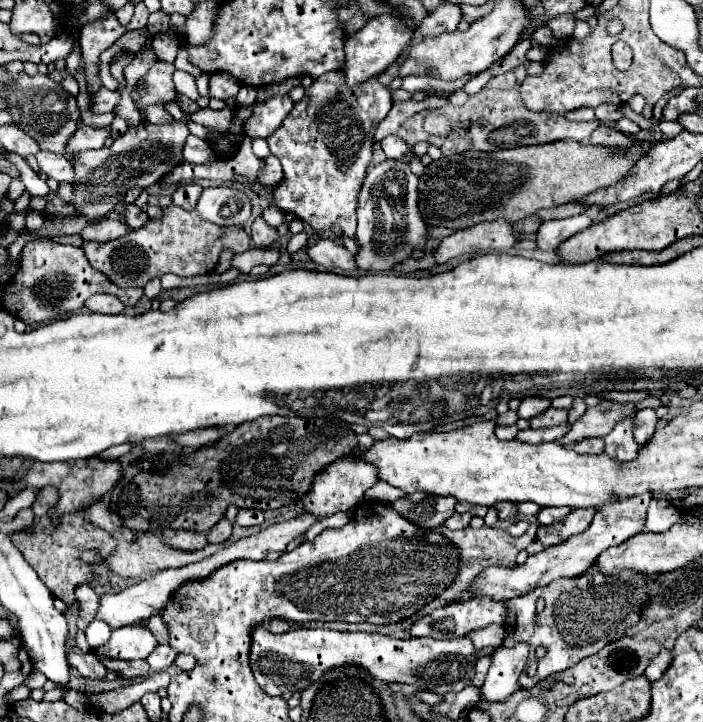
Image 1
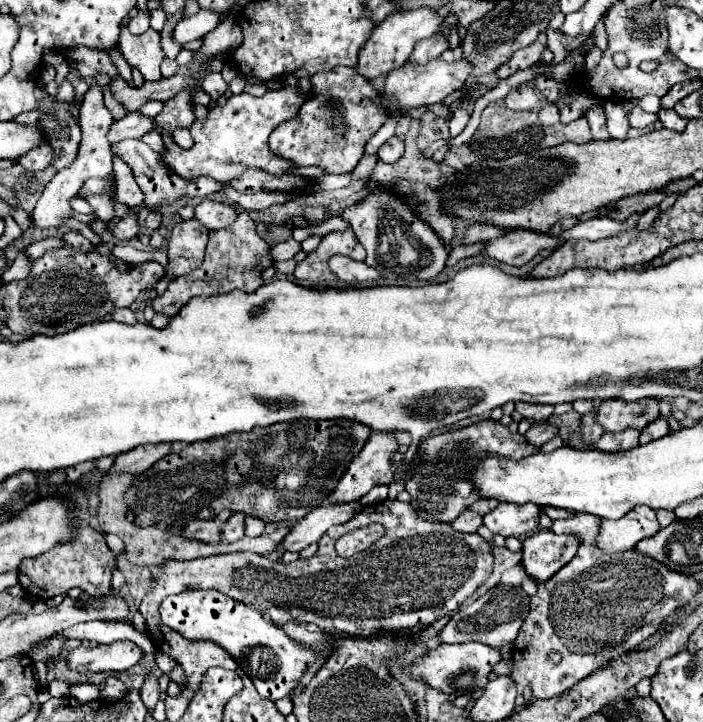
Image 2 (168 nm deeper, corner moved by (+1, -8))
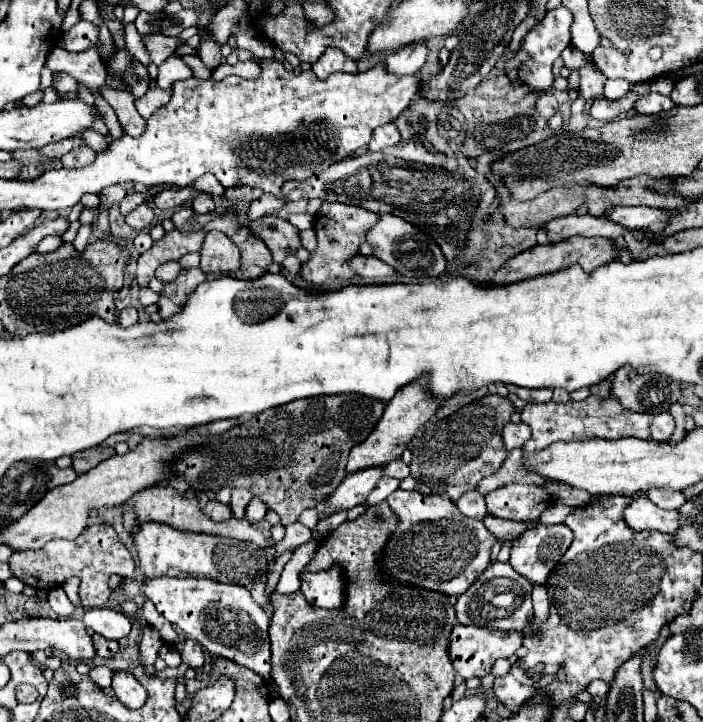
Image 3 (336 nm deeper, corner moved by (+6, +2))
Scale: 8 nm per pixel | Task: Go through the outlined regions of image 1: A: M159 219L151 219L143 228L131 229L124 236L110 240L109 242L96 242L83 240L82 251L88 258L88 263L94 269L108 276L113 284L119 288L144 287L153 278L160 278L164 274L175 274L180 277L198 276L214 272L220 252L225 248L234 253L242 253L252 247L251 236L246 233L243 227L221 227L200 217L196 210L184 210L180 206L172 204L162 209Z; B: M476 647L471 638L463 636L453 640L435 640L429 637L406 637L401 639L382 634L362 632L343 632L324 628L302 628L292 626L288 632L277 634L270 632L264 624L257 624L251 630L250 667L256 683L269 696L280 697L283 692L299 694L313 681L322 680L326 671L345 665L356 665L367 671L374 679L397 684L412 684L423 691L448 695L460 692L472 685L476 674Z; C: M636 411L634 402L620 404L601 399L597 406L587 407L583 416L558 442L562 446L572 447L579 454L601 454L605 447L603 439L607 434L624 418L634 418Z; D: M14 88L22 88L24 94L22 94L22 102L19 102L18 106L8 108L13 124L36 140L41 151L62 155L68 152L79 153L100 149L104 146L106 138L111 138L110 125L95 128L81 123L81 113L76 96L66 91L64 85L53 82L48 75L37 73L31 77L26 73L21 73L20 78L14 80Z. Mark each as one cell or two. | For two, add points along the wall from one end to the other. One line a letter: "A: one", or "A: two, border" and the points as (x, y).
A: one
B: one
C: two, border (603, 438), (599, 436), (585, 438), (570, 446)
D: two, border (80, 122), (67, 139), (65, 152)

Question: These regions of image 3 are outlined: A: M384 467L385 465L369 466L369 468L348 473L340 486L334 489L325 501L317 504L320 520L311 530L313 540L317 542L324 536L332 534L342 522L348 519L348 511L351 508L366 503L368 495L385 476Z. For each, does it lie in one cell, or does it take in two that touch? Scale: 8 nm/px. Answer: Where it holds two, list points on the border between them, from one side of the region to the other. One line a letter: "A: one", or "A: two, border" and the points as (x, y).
A: two, border (348, 510), (340, 509), (320, 519)

